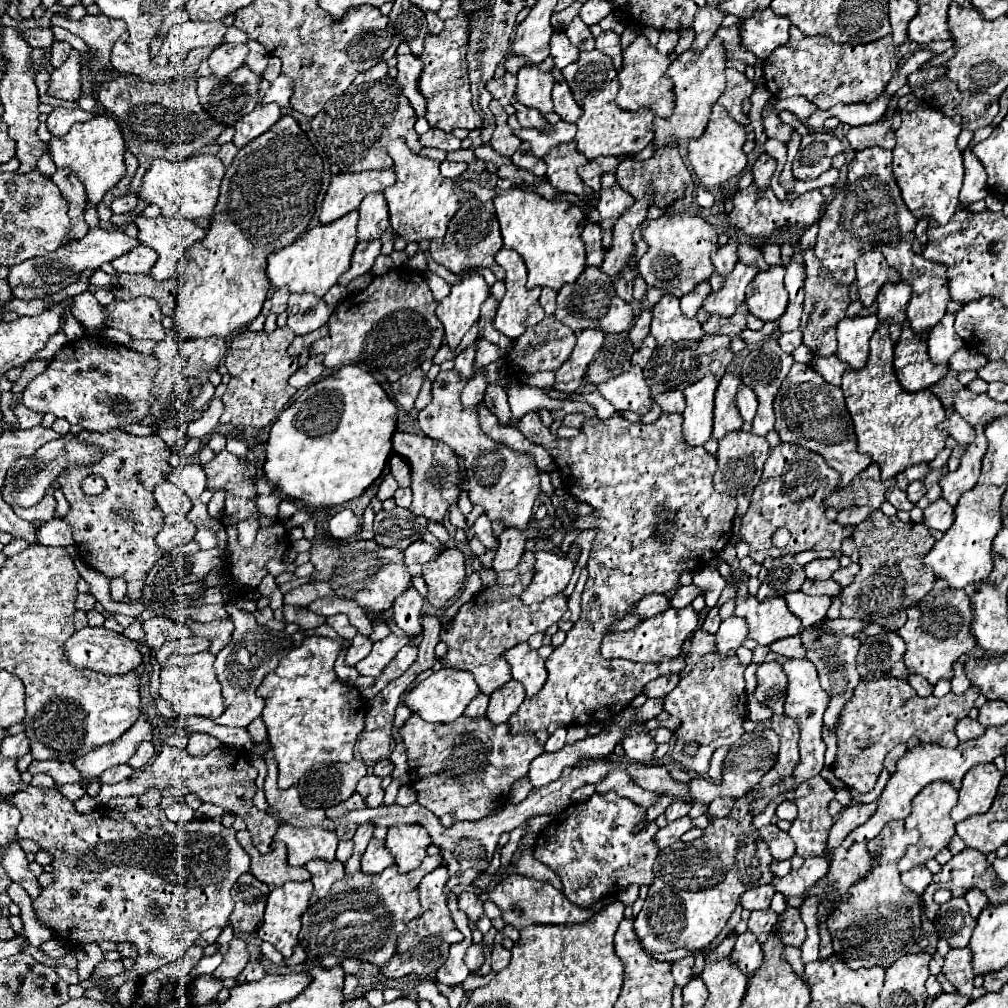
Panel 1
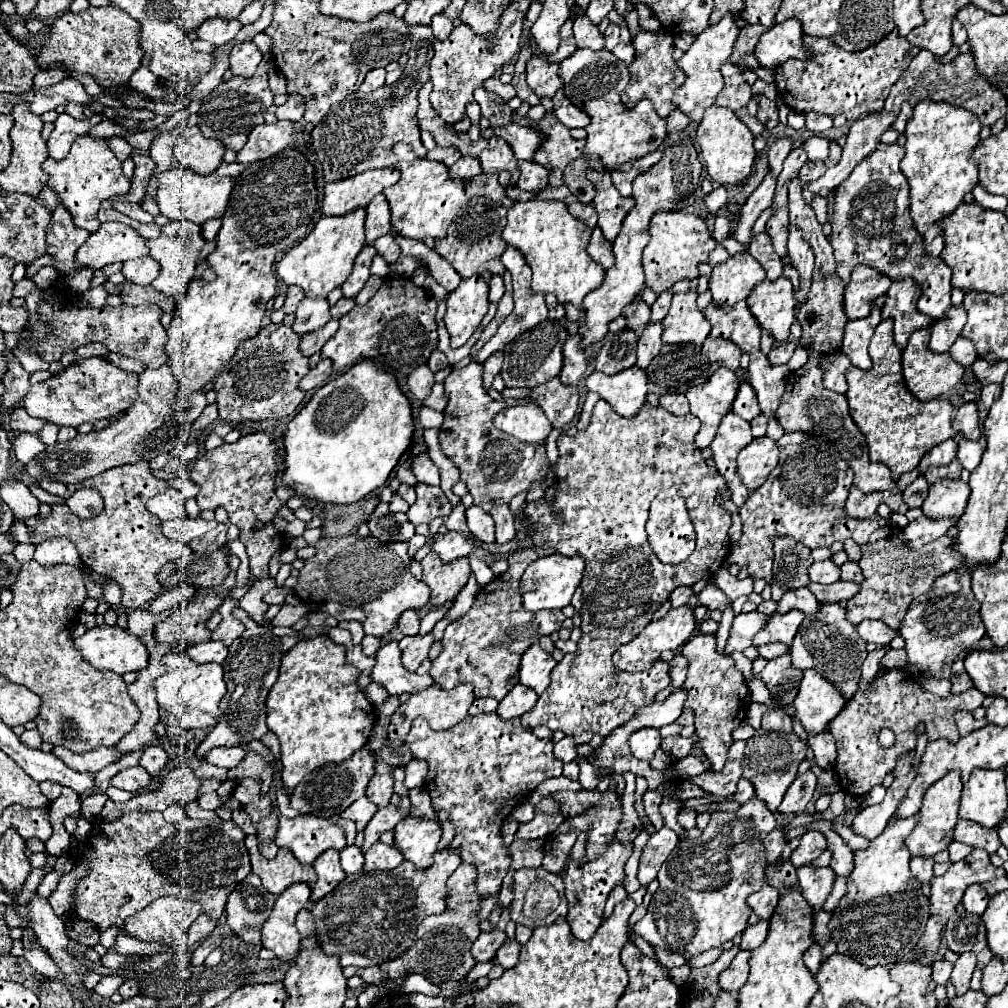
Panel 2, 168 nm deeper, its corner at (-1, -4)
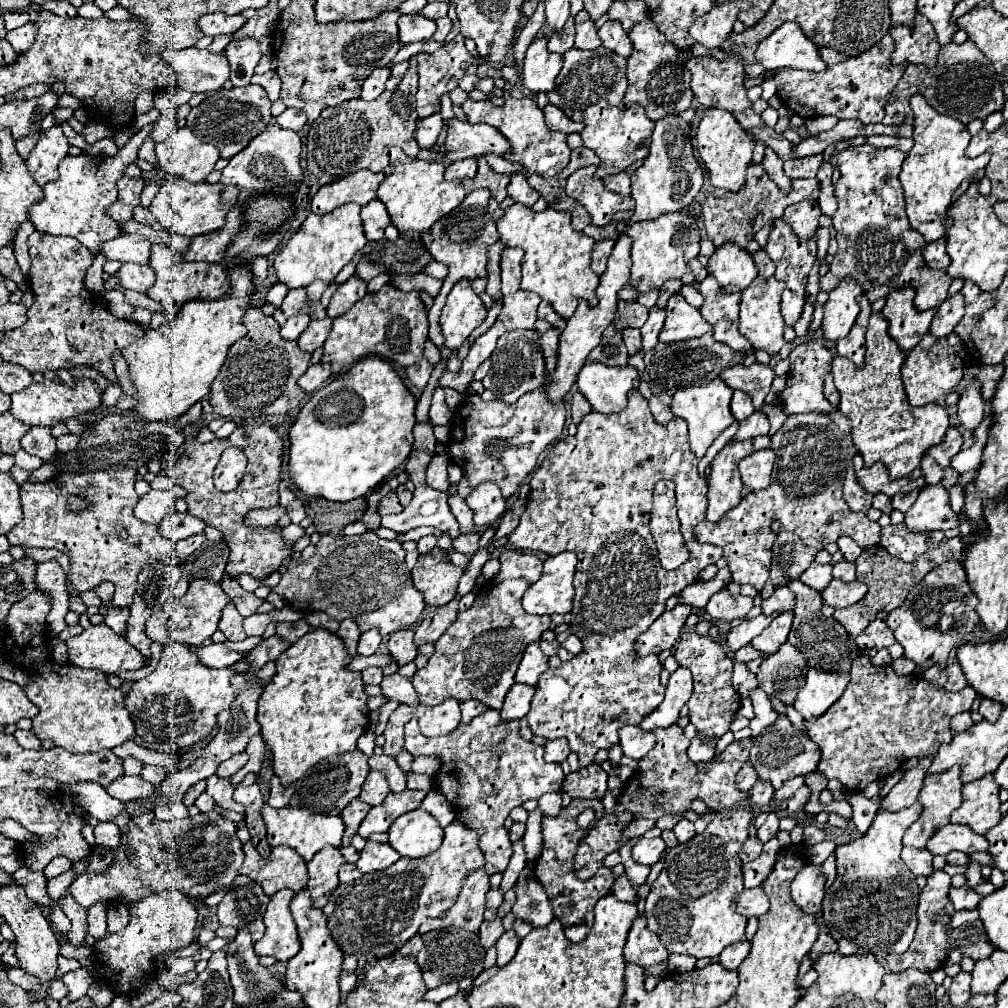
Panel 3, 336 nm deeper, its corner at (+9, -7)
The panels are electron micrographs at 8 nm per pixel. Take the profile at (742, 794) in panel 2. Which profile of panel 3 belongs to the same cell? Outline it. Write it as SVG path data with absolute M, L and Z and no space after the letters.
M749 761L741 767L741 771L737 773L737 787L741 791L749 791L753 787L753 783L757 781L757 771L753 769L753 765L749 765Z

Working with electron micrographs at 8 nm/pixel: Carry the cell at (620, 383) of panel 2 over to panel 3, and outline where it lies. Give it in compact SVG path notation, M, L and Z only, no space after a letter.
M585 363L577 375L577 387L599 413L617 413L627 405L627 393L635 387L637 369Z

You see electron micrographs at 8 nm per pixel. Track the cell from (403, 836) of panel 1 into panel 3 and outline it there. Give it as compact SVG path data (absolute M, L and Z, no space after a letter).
M415 809L393 821L389 827L389 845L399 855L421 859L431 855L443 841L443 829L433 815Z

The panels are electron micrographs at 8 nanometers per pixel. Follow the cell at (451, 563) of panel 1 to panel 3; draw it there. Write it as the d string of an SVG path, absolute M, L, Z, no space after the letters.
M435 547L431 553L419 555L411 573L415 587L425 597L425 603L441 607L455 597L463 569L453 565L441 547Z

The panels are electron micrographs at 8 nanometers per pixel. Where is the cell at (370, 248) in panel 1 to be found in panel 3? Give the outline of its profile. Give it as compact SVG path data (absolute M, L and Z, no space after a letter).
M353 275L349 281L339 285L339 289L335 291L331 303L327 305L327 317L335 319L335 317L343 315L347 309L351 309L355 305L355 301L365 297L365 293L367 293L367 283Z

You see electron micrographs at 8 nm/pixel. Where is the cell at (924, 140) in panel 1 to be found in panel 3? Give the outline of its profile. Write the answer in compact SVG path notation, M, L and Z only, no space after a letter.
M921 93L911 97L911 109L915 113L915 123L913 123L913 149L909 151L903 171L899 175L901 185L903 185L903 195L905 195L905 209L909 217L911 229L919 231L927 243L937 241L945 237L949 229L949 205L953 203L953 193L961 185L961 181L973 173L977 173L981 167L989 163L991 153L987 152L975 158L967 157L965 149L969 145L969 131L967 127L951 119L947 115L937 113Z

